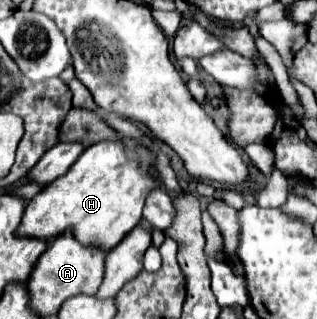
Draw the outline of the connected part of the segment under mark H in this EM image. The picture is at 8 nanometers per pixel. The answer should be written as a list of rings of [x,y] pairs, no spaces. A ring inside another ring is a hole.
[[[98,142],[82,152],[70,170],[56,178],[50,186],[42,188],[26,206],[26,214],[16,230],[20,238],[54,240],[58,234],[72,232],[84,246],[98,246],[112,250],[142,218],[144,200],[150,190],[158,188],[156,180],[148,174],[154,166],[154,156],[146,148],[136,148],[138,158],[126,156],[128,146],[122,142]]]

